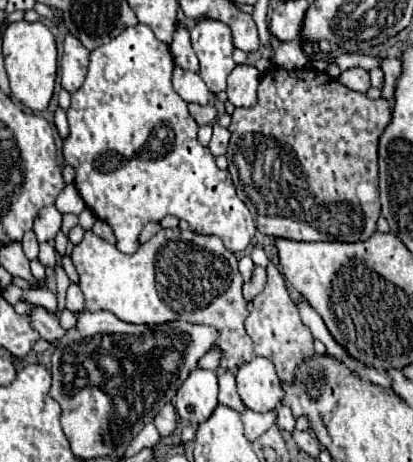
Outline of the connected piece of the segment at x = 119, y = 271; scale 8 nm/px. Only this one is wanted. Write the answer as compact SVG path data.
M162 228L154 238L144 242L136 254L122 254L114 244L104 242L100 236L90 230L84 234L84 240L74 246L72 262L80 274L80 290L84 292L86 308L90 312L108 310L120 320L130 324L164 324L164 322L190 322L190 324L208 324L218 330L214 348L222 352L220 368L236 370L238 366L252 360L252 340L244 330L244 320L248 316L248 302L242 296L242 276L238 272L238 258L230 252L218 236L204 236L192 230L182 232L180 228Z

